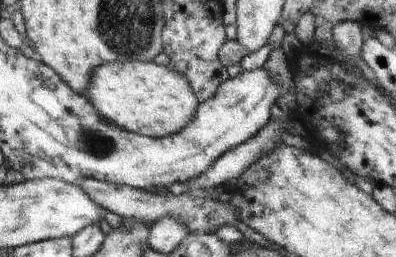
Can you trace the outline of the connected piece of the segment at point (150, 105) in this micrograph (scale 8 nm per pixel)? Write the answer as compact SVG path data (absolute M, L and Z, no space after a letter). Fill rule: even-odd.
M133 58L98 67L93 72L86 97L108 121L148 138L180 134L195 119L200 103L192 83L183 74L169 66L138 62Z

